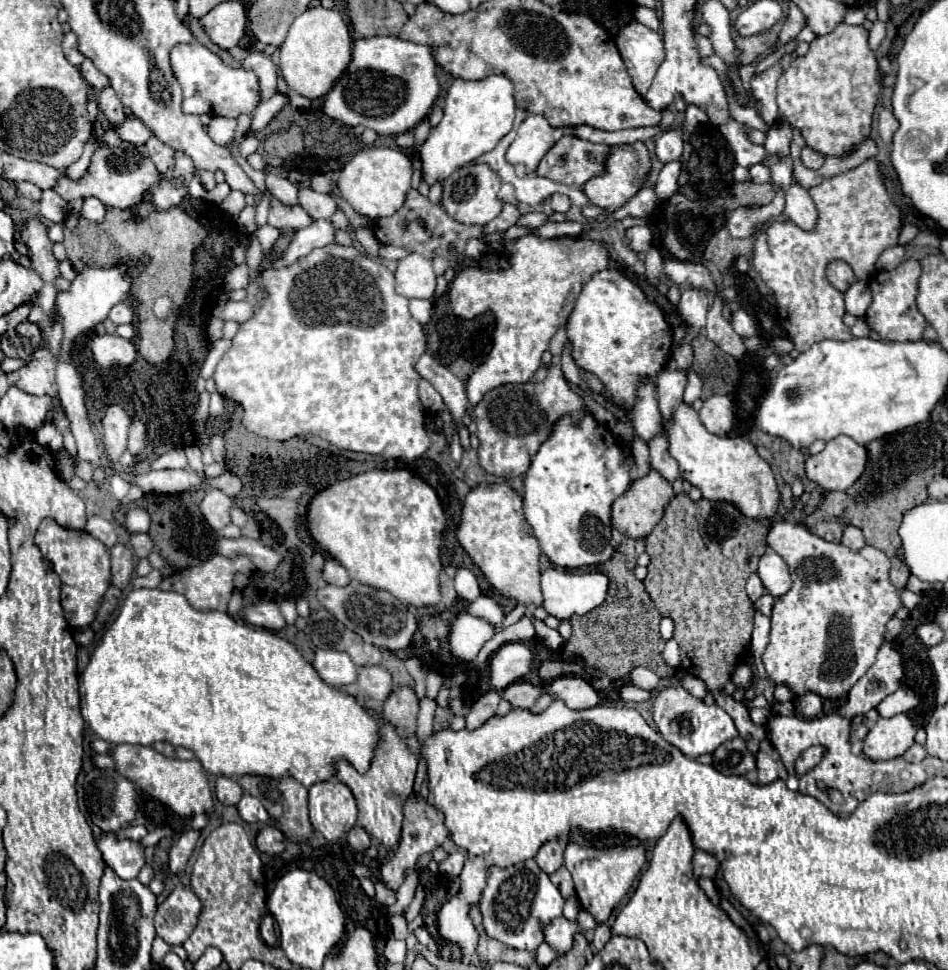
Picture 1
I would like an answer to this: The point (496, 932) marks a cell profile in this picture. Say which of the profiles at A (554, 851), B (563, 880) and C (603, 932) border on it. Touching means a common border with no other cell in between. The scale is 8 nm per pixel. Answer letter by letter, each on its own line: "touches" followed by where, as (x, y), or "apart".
A: touches (540, 868)
B: touches (557, 887)
C: apart

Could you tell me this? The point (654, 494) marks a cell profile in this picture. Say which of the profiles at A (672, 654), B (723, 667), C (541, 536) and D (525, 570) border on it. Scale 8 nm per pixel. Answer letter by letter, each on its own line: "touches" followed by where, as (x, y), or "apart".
A: apart
B: touches (661, 517)
C: touches (615, 499)
D: apart

